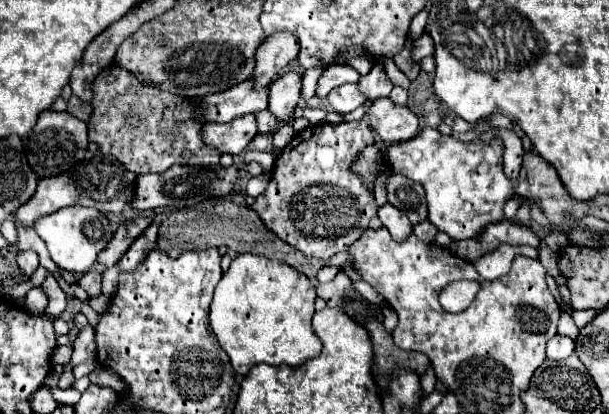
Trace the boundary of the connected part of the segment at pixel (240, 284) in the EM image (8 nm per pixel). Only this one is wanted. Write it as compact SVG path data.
M237 255L231 261L229 271L223 273L223 279L215 289L215 297L211 303L211 329L221 349L229 355L237 375L247 375L259 363L275 367L287 363L295 367L317 357L321 351L321 341L311 327L311 317L315 313L313 303L315 303L315 287L305 273L299 273L297 269L285 263L271 261L267 257Z

